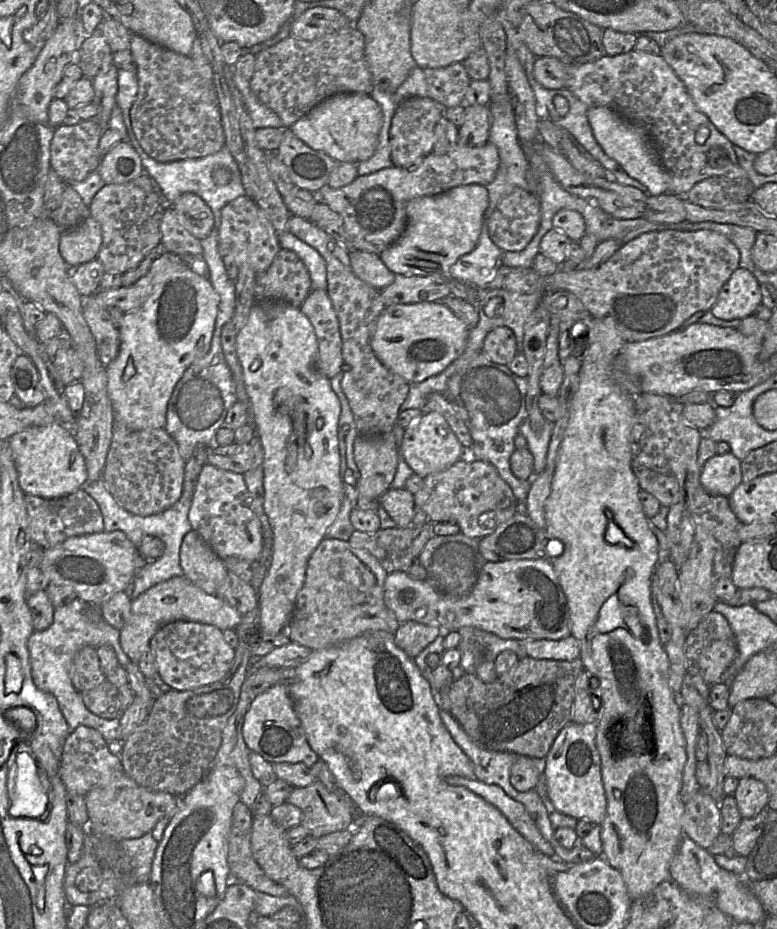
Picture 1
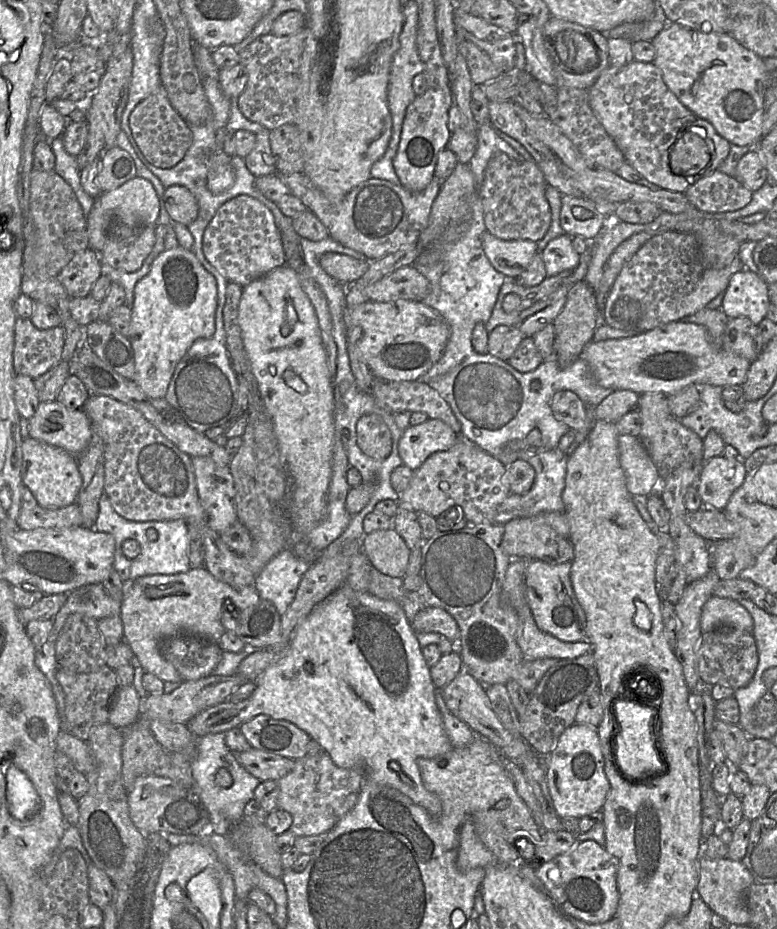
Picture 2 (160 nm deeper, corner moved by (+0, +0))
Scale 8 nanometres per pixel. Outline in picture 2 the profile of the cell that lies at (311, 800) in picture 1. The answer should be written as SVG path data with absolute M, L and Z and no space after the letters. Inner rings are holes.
M327 753L306 755L295 760L293 769L278 781L278 809L292 817L289 828L296 837L315 836L329 832L356 805L364 774L358 769L337 767Z

